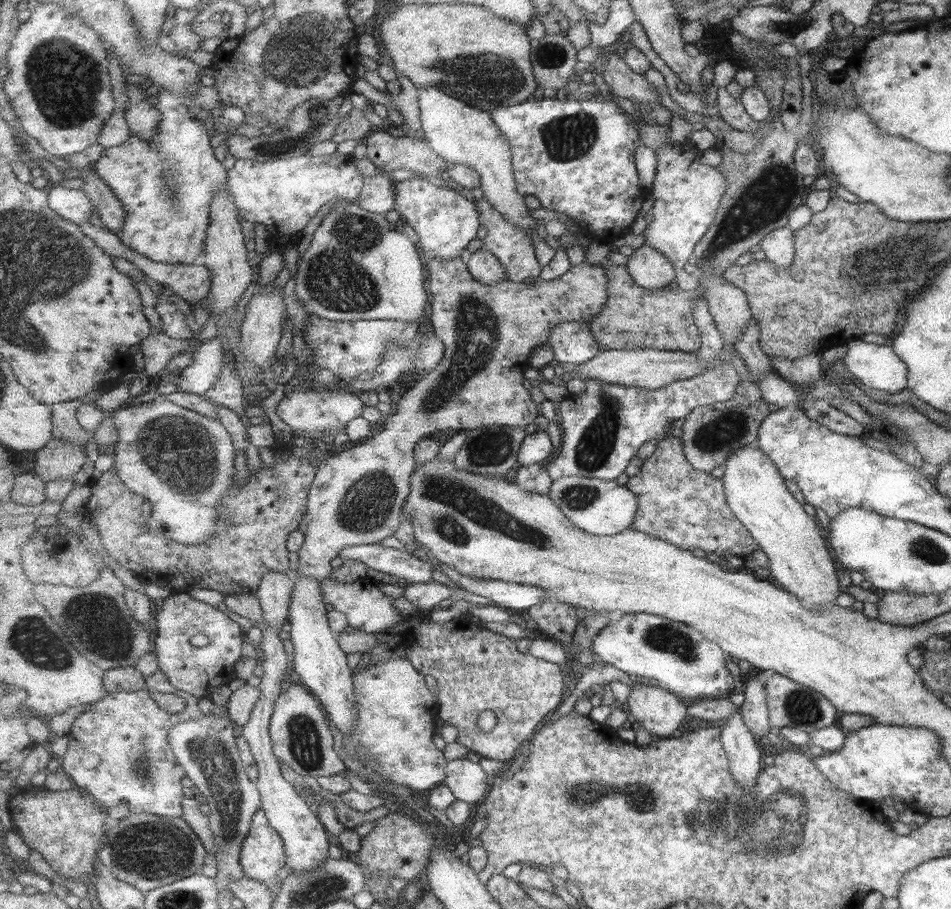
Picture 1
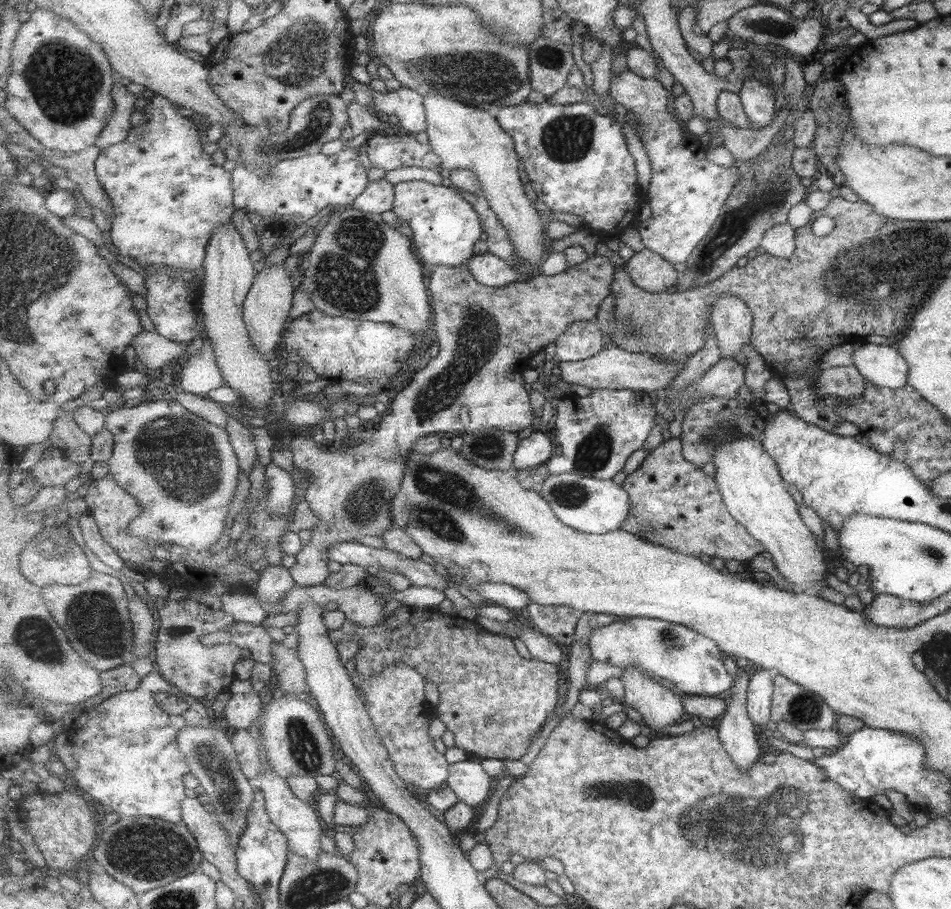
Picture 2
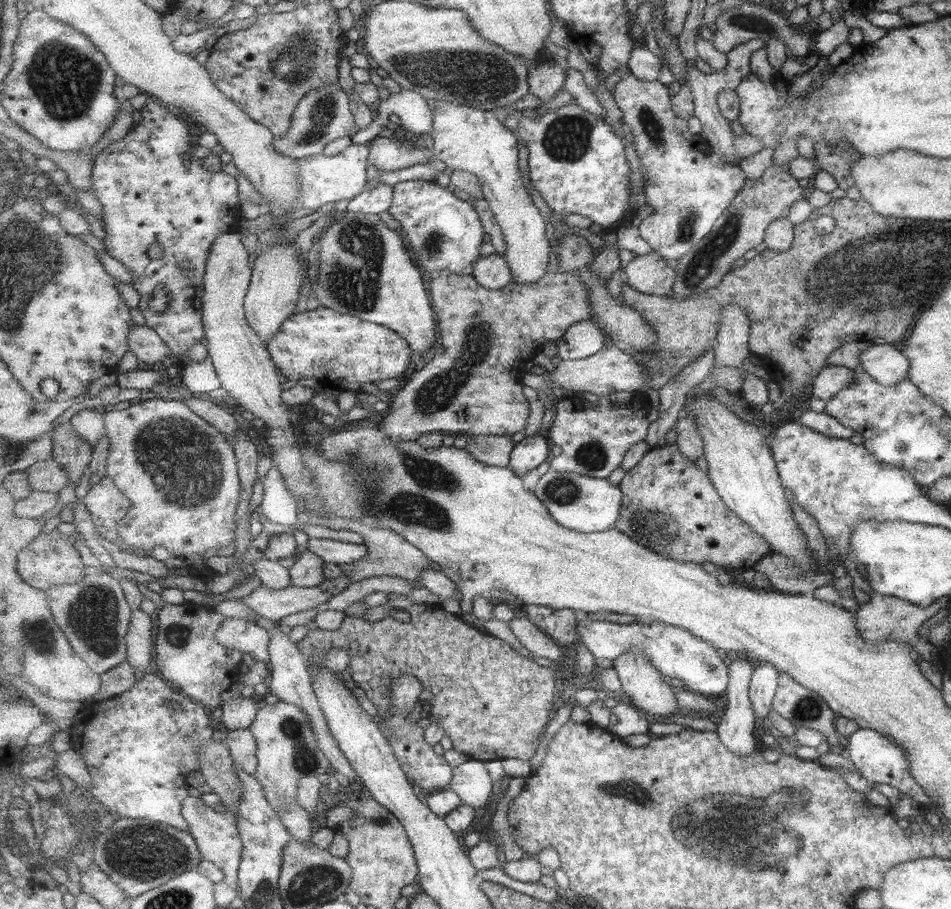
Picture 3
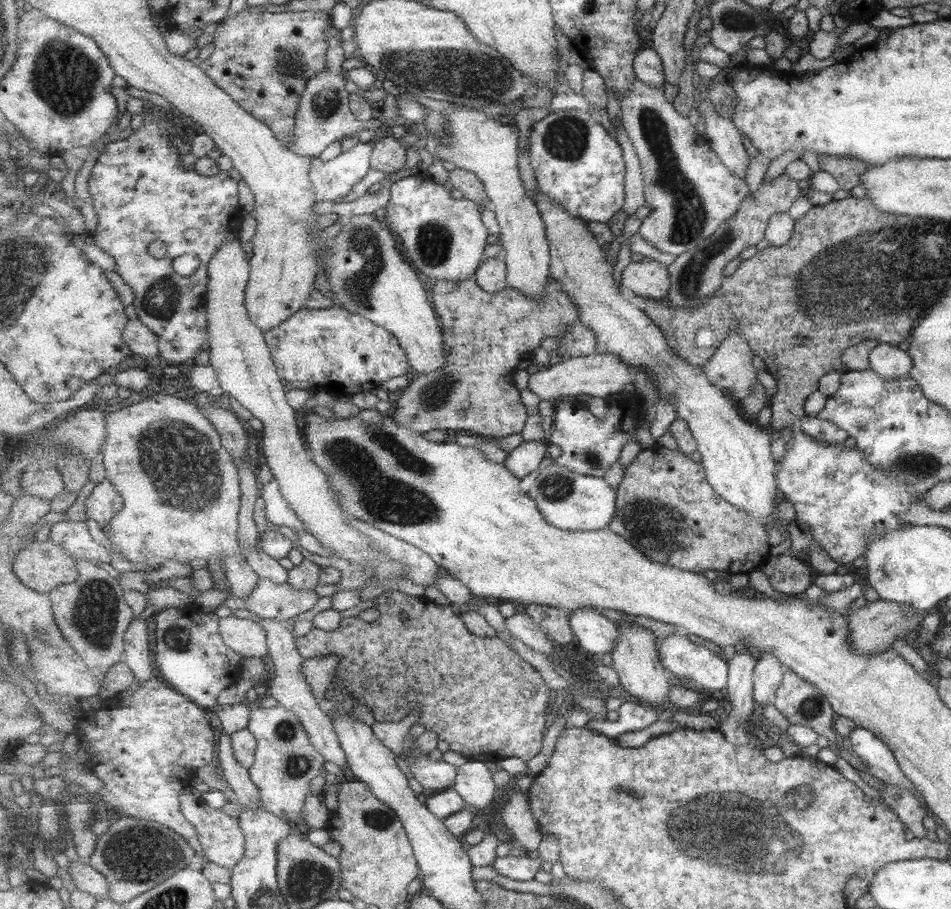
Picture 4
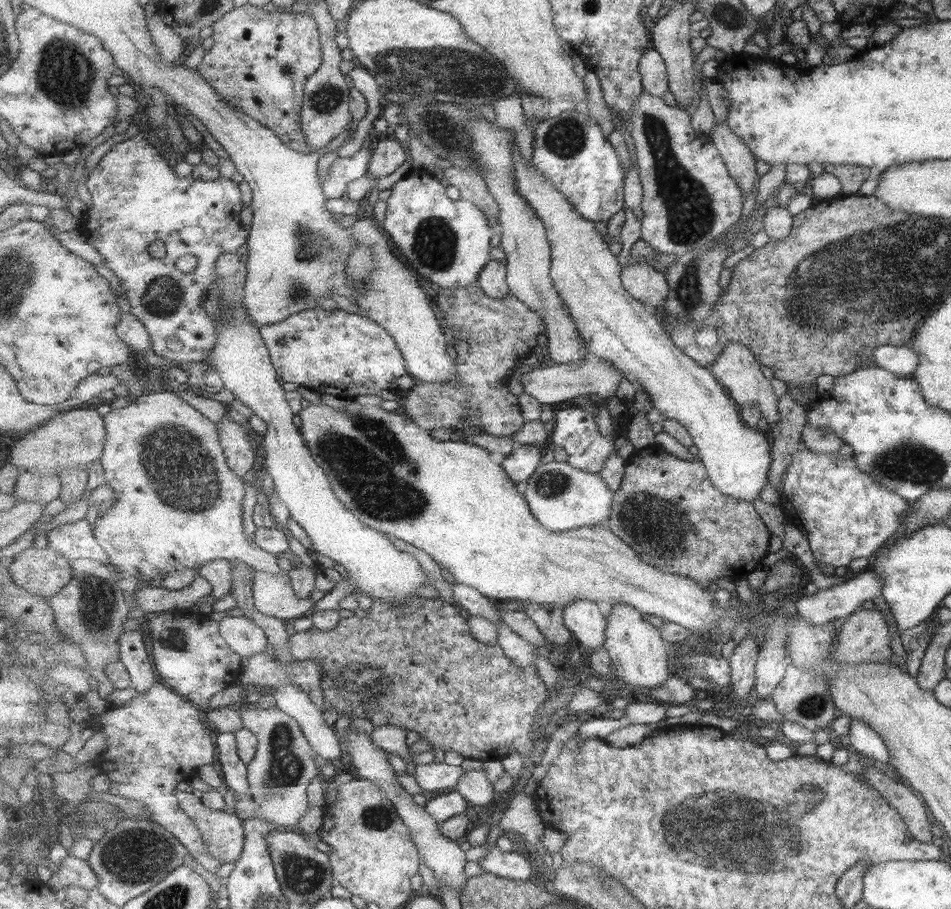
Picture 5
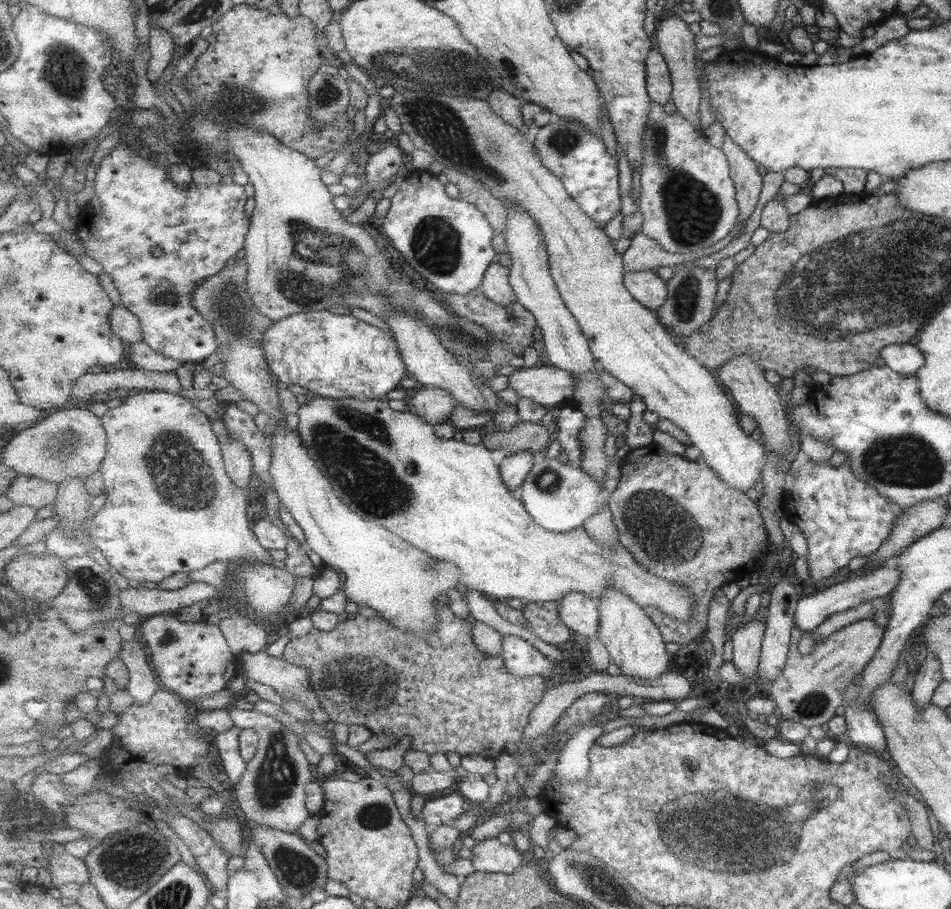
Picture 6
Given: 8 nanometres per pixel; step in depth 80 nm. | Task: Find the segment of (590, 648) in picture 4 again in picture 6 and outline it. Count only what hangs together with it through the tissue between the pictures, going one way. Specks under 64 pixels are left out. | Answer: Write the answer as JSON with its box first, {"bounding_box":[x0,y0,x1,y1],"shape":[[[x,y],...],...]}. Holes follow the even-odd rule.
{"bounding_box":[560,592,599,638],"shape":[[[569,592],[560,600],[560,617],[579,638],[599,637],[599,601],[584,592]]]}

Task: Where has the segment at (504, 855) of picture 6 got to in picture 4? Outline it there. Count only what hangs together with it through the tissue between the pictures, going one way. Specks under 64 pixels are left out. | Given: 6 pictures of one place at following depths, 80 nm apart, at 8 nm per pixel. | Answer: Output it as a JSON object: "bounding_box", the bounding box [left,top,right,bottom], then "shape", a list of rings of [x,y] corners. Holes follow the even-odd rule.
{"bounding_box":[492,853,542,882],"shape":[[[522,853],[519,856],[507,855],[502,858],[497,858],[492,863],[493,868],[501,876],[517,880],[519,882],[527,882],[535,878],[542,860],[535,857],[534,854]]]}

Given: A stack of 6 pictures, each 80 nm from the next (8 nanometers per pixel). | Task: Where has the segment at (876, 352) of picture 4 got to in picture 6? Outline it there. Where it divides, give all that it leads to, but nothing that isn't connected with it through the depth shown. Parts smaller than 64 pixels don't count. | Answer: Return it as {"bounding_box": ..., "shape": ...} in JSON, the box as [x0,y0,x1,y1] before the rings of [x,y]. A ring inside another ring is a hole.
{"bounding_box":[881,343,924,377],"shape":[[[909,343],[893,344],[881,352],[882,364],[903,377],[911,377],[924,367],[924,353]]]}

